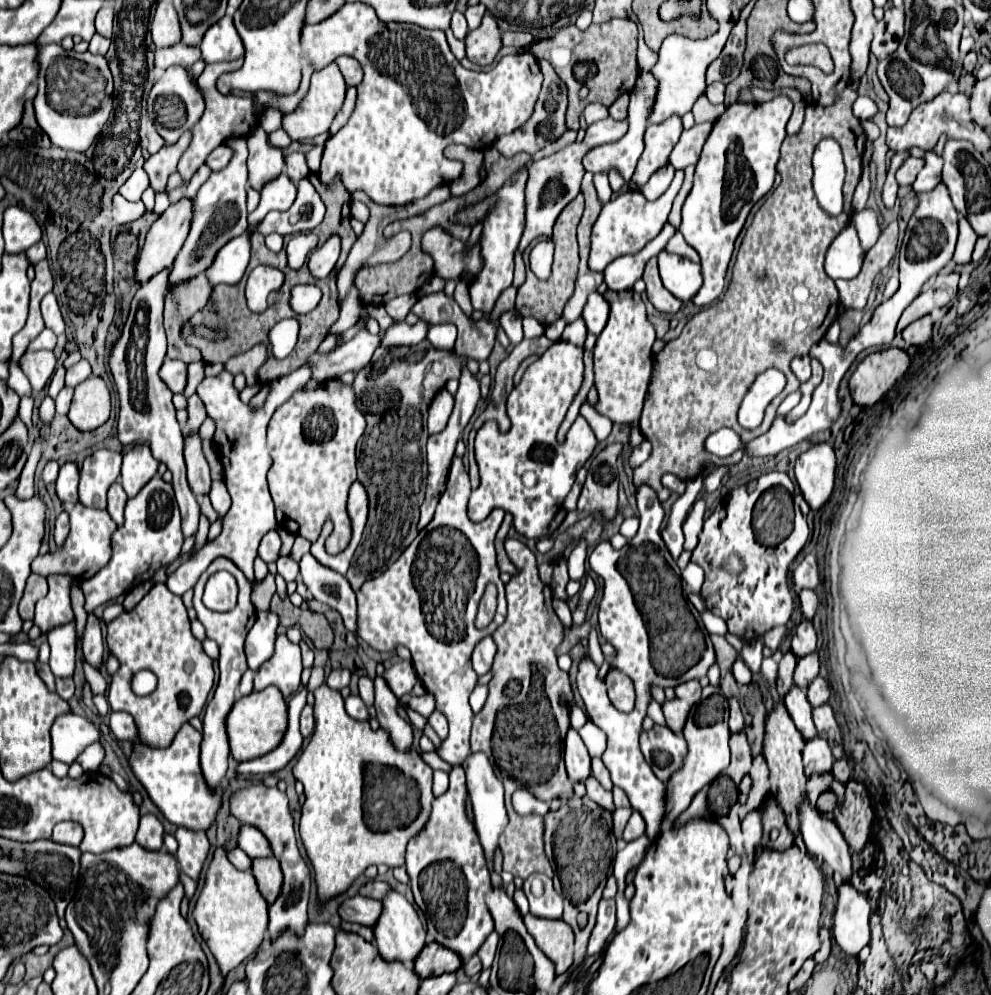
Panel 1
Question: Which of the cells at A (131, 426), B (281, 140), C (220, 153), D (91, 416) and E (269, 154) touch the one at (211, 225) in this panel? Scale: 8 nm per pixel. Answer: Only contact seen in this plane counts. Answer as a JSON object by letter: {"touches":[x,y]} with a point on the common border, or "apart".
{"A":{"touches":[167,283]},"B":"apart","C":{"touches":[229,159]},"D":"apart","E":{"touches":[246,162]}}

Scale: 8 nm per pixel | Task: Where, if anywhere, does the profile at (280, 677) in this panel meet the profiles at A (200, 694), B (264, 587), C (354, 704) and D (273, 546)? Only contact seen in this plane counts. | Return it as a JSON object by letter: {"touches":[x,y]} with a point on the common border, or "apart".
{"A":"apart","B":"apart","C":"apart","D":"apart"}

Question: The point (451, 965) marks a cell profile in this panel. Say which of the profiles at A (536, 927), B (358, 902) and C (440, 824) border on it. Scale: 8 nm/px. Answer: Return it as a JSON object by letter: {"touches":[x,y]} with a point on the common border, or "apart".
{"A":"apart","B":"apart","C":{"touches":[450,950]}}

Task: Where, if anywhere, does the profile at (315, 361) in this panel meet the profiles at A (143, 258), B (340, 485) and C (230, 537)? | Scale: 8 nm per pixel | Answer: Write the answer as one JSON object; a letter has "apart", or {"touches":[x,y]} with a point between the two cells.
{"A":"apart","B":{"touches":[329,378]},"C":{"touches":[310,371]}}

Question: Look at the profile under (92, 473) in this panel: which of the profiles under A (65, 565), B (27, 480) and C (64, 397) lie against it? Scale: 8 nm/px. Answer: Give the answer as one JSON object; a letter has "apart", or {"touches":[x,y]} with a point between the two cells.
{"A":{"touches":[91,506]},"B":"apart","C":"apart"}

